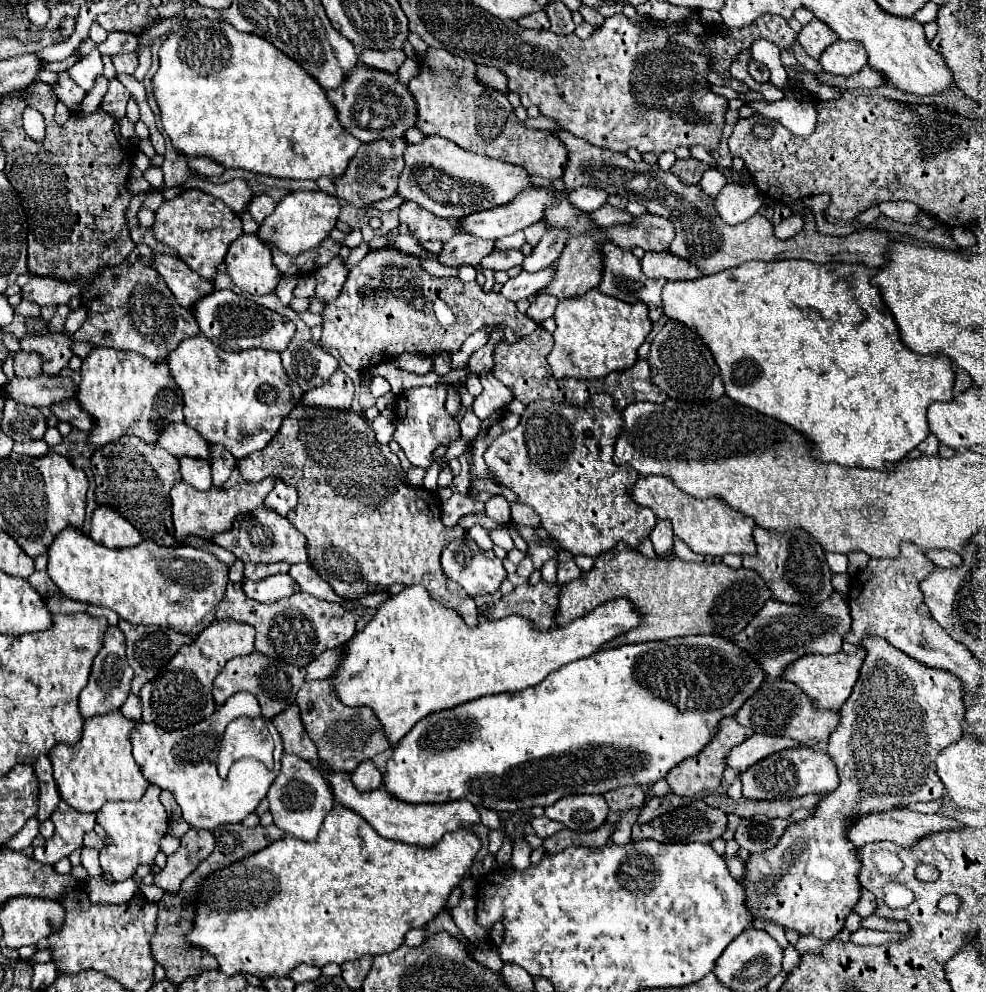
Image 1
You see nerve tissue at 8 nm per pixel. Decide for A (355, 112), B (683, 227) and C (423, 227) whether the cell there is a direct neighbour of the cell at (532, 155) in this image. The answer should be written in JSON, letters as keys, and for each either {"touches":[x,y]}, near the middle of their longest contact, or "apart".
{"A":{"touches":[414,102]},"B":{"touches":[566,152]},"C":"apart"}

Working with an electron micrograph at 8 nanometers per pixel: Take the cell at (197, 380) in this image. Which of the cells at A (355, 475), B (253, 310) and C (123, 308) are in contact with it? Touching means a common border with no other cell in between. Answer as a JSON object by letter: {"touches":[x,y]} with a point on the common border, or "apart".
{"A":{"touches":[271,438]},"B":{"touches":[236,351]},"C":{"touches":[181,343]}}

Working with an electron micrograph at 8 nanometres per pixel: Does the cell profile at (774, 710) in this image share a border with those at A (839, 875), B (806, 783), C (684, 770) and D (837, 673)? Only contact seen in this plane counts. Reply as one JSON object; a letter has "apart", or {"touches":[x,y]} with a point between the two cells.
{"A":{"touches":[834,728]},"B":{"touches":[812,747]},"C":{"touches":[743,724]},"D":{"touches":[807,696]}}

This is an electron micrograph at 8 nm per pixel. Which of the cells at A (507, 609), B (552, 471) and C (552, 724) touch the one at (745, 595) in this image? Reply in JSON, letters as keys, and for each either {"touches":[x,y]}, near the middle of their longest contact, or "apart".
{"A":{"touches":[556,607]},"B":{"touches":[614,546]},"C":{"touches":[667,638]}}

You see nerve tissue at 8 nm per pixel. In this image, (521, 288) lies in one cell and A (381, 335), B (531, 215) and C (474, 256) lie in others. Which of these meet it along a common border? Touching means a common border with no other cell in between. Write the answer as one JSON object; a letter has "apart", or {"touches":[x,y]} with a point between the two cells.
{"A":{"touches":[506,297]},"B":"apart","C":"apart"}

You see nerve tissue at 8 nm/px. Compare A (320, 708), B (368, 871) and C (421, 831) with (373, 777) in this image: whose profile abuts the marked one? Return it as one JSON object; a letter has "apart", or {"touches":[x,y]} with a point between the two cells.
{"A":{"touches":[359,764]},"B":"apart","C":{"touches":[361,790]}}

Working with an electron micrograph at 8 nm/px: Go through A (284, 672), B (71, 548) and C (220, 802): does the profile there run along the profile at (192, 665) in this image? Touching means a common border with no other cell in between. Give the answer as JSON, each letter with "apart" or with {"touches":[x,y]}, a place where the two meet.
{"A":{"touches":[220,672]},"B":{"touches":[205,626]},"C":{"touches":[180,727]}}

